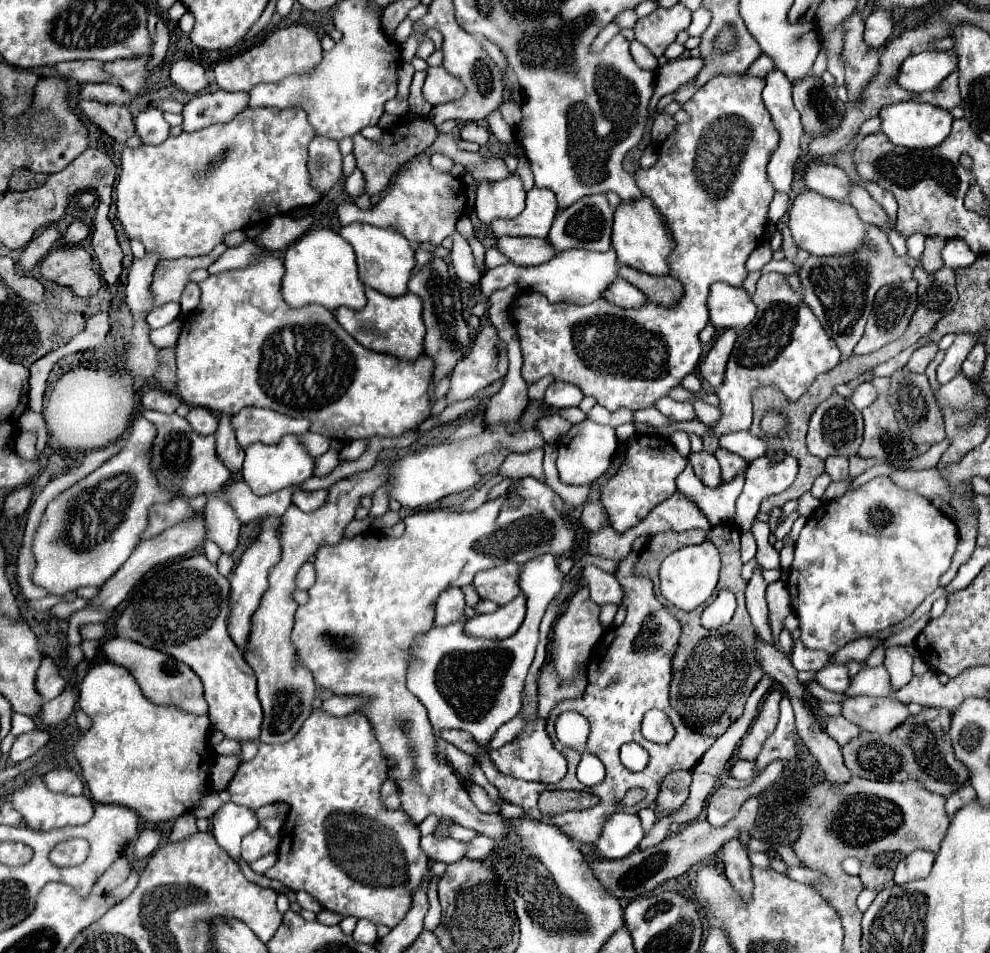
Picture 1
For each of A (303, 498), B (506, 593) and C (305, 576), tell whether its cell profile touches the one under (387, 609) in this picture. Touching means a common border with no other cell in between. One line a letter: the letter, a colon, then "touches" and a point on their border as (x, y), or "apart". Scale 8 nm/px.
A: apart
B: touches (494, 567)
C: touches (315, 577)

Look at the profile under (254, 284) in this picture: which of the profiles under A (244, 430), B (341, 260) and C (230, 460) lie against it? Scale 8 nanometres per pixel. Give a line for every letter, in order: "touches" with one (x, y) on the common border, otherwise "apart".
A: touches (277, 413)
B: touches (304, 305)
C: touches (225, 413)

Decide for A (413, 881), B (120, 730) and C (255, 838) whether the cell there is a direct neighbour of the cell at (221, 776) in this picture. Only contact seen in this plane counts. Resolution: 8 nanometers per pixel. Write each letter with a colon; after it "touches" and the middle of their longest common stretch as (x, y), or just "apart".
A: touches (234, 775)
B: touches (211, 770)
C: apart

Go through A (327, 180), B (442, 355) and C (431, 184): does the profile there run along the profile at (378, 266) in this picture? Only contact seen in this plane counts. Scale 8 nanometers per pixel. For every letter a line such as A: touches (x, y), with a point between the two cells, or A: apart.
A: apart
B: touches (408, 283)
C: touches (382, 227)

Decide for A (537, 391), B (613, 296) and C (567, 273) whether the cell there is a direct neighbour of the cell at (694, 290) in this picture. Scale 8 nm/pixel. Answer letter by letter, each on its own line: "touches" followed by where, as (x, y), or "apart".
A: touches (543, 377)
B: touches (623, 307)
C: touches (562, 301)

